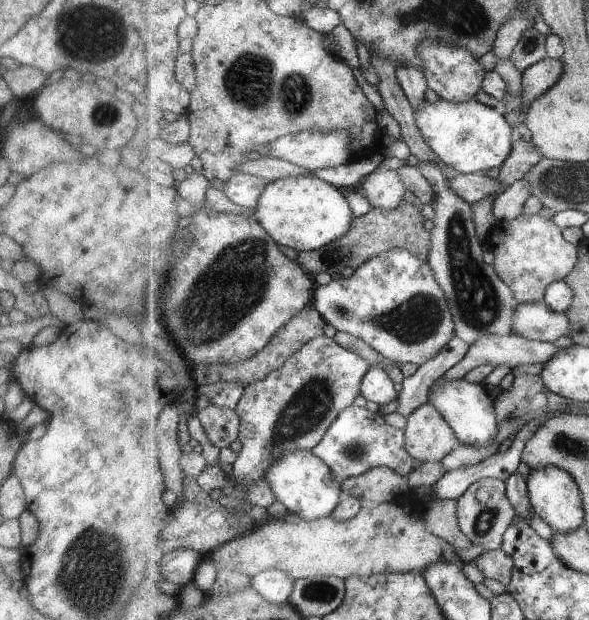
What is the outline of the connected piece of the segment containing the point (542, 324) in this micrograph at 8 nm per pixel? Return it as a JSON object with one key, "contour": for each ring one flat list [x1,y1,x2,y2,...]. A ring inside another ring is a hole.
{"contour":[[546,300,536,303,520,303,514,313,514,335,532,341,566,342,570,336,572,321,566,312,554,311]]}

